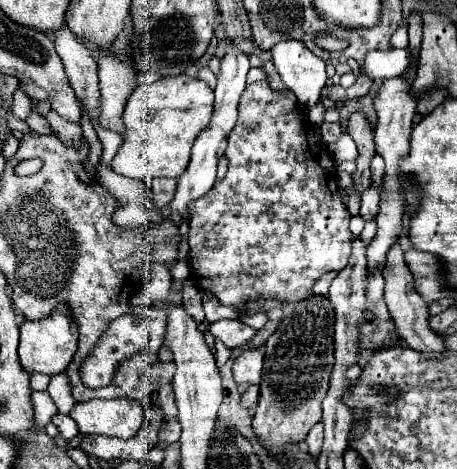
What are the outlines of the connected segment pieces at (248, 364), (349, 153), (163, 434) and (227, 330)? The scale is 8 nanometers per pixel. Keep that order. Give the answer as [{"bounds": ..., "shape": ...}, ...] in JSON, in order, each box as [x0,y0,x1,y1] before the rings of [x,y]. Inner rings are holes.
[{"bounds":[234,348,262,384],"shape":[[[248,348],[234,360],[234,380],[236,384],[260,384],[262,374],[262,348]]]},{"bounds":[327,133,358,163],"shape":[[[346,133],[342,134],[336,143],[329,144],[327,148],[334,161],[338,163],[343,161],[355,162],[358,158],[356,145]]]},{"bounds":[156,418,182,450],"shape":[[[174,418],[174,420],[164,420],[164,422],[162,422],[162,428],[160,428],[160,432],[158,432],[158,444],[156,444],[156,446],[164,450],[166,446],[178,442],[180,432],[182,432],[182,428],[180,428],[180,424],[178,424],[176,418]]]},{"bounds":[210,318,254,348],"shape":[[[222,318],[222,320],[216,320],[210,324],[210,334],[218,340],[222,340],[228,348],[234,348],[234,346],[240,346],[244,342],[248,342],[252,336],[254,336],[254,328],[246,326],[240,318]]]}]

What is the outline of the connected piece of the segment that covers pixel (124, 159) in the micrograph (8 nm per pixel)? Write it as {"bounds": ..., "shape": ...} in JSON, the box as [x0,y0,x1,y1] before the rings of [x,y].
{"bounds":[112,74,214,182],"shape":[[[186,74],[166,76],[152,84],[138,86],[124,108],[124,144],[112,160],[112,168],[122,176],[152,182],[154,178],[178,178],[190,162],[190,150],[202,130],[208,128],[214,112],[212,88]]]}

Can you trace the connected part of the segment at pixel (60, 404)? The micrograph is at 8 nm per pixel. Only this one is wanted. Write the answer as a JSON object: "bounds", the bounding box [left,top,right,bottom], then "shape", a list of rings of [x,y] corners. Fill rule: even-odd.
{"bounds":[48,372,76,414],"shape":[[[60,372],[58,376],[52,376],[50,386],[48,386],[48,394],[54,398],[59,413],[68,414],[76,406],[76,400],[72,396],[70,378],[66,376],[66,372]]]}

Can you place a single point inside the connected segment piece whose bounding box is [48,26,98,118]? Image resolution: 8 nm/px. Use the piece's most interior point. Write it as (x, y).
(80, 65)

